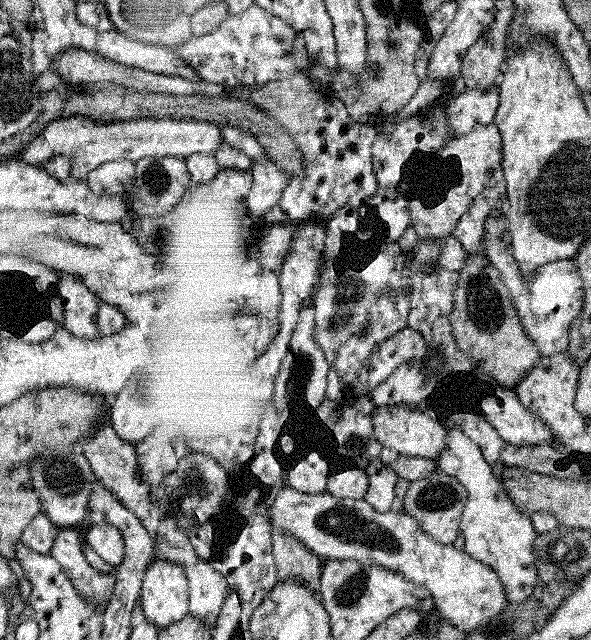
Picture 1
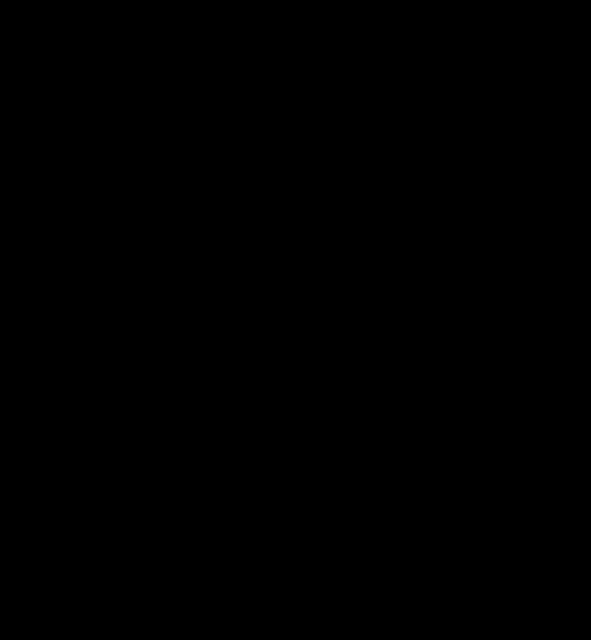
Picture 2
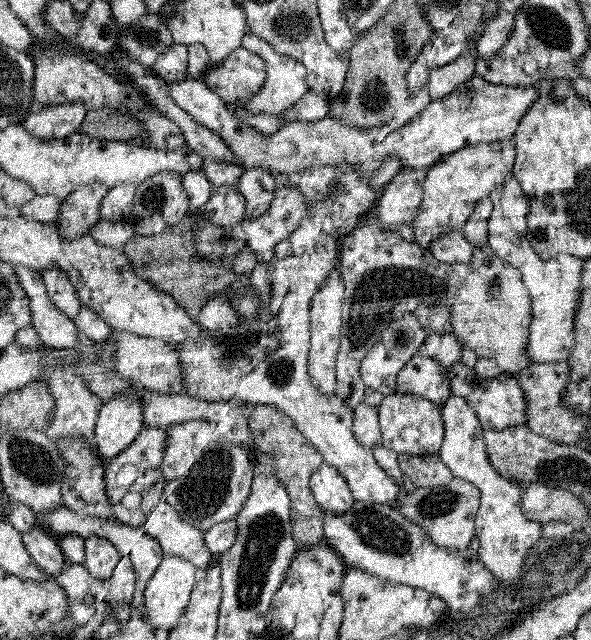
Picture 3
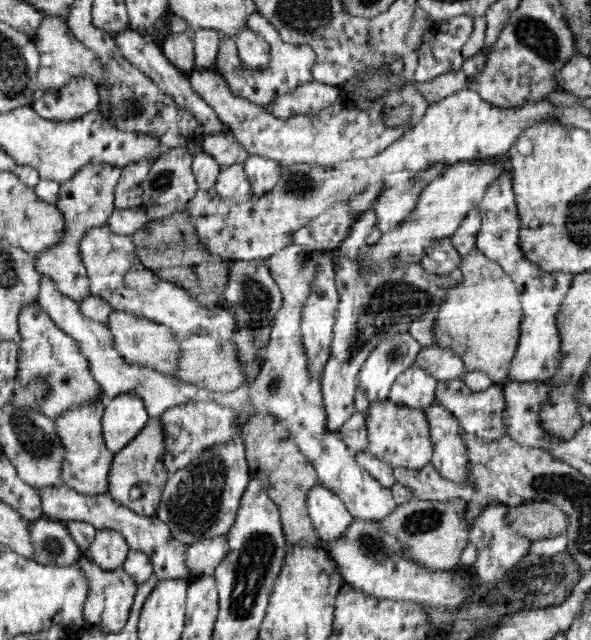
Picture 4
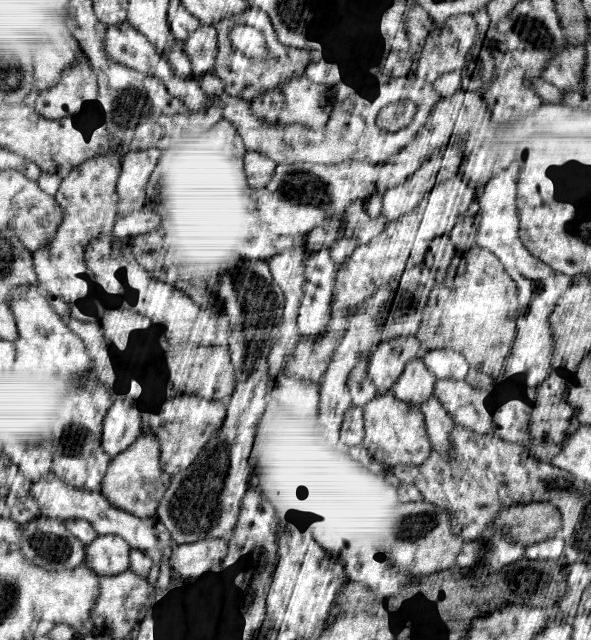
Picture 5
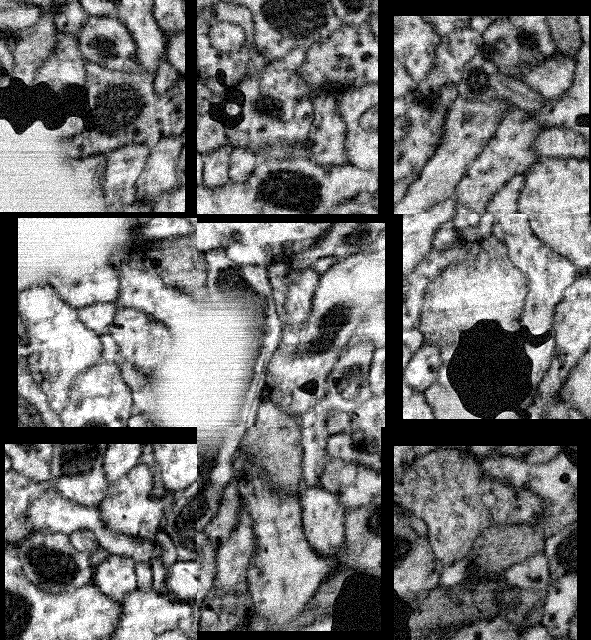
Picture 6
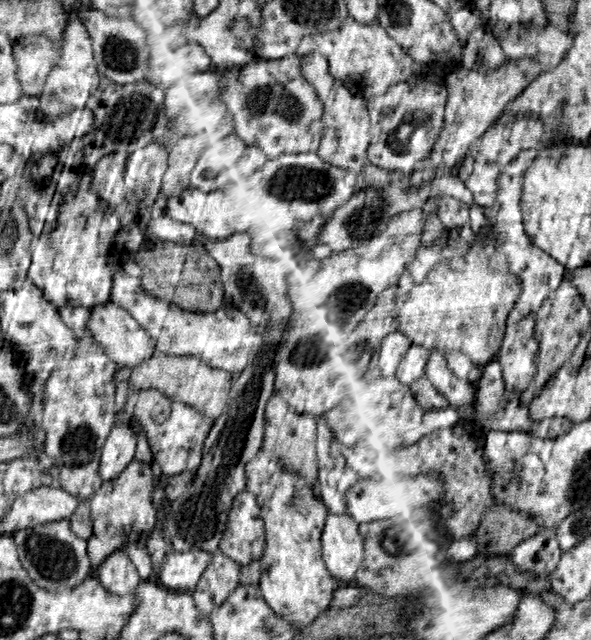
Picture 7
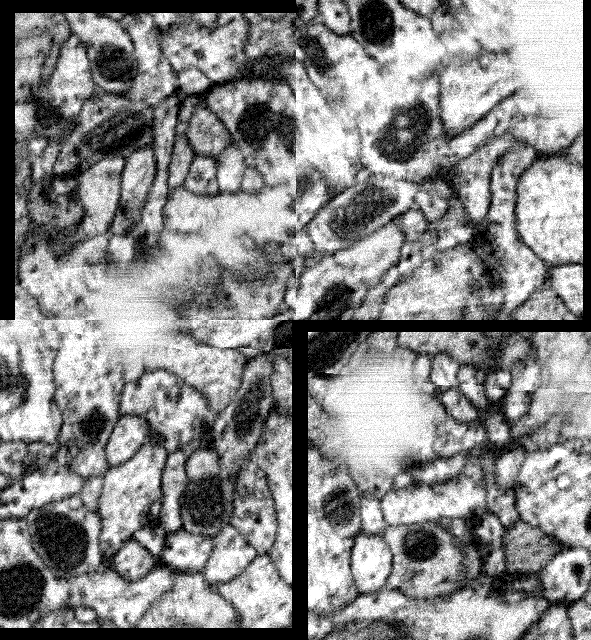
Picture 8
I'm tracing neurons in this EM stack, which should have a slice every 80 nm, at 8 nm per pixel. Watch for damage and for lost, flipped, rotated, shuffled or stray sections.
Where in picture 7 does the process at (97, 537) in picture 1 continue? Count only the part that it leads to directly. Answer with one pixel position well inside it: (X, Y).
(118, 573)

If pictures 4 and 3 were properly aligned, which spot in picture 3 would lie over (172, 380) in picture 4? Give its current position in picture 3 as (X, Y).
(164, 394)

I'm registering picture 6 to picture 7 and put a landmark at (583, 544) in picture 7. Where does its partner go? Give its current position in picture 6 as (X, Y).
(572, 569)

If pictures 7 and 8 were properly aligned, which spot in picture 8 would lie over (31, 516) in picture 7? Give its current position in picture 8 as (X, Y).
(43, 496)

